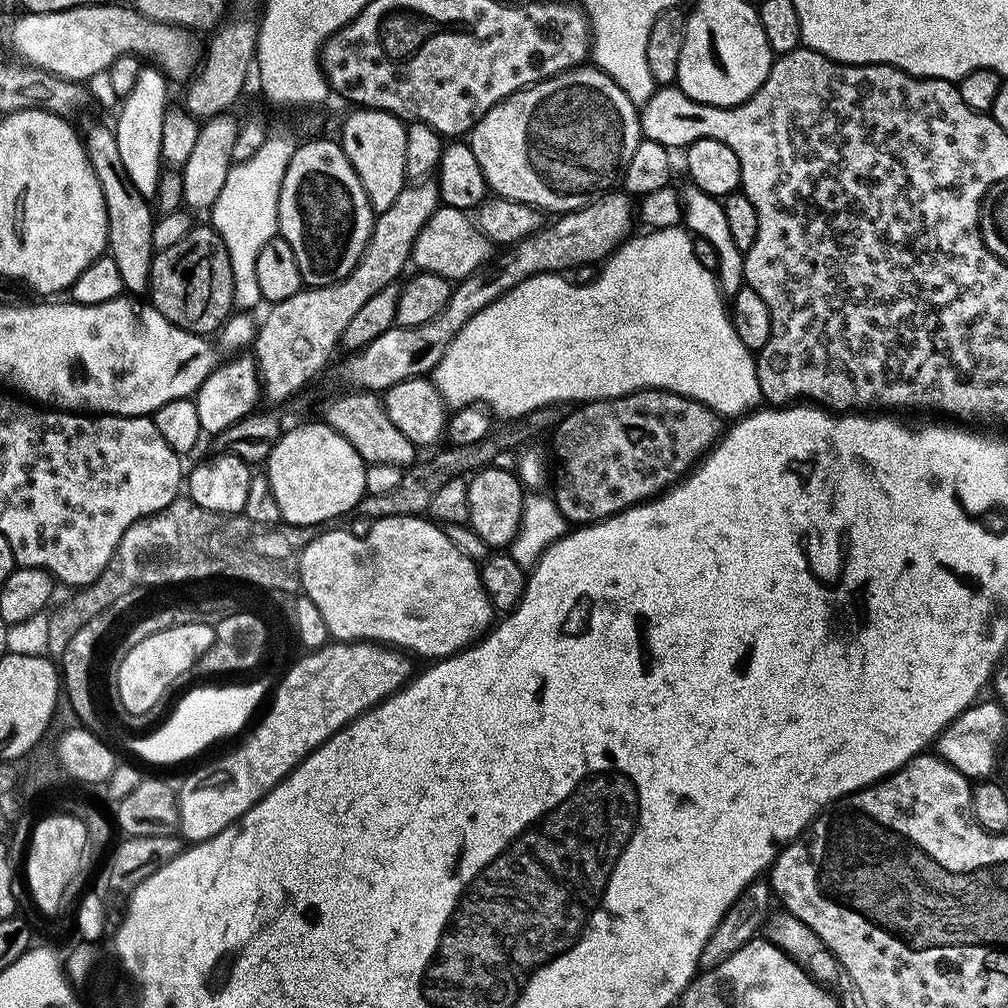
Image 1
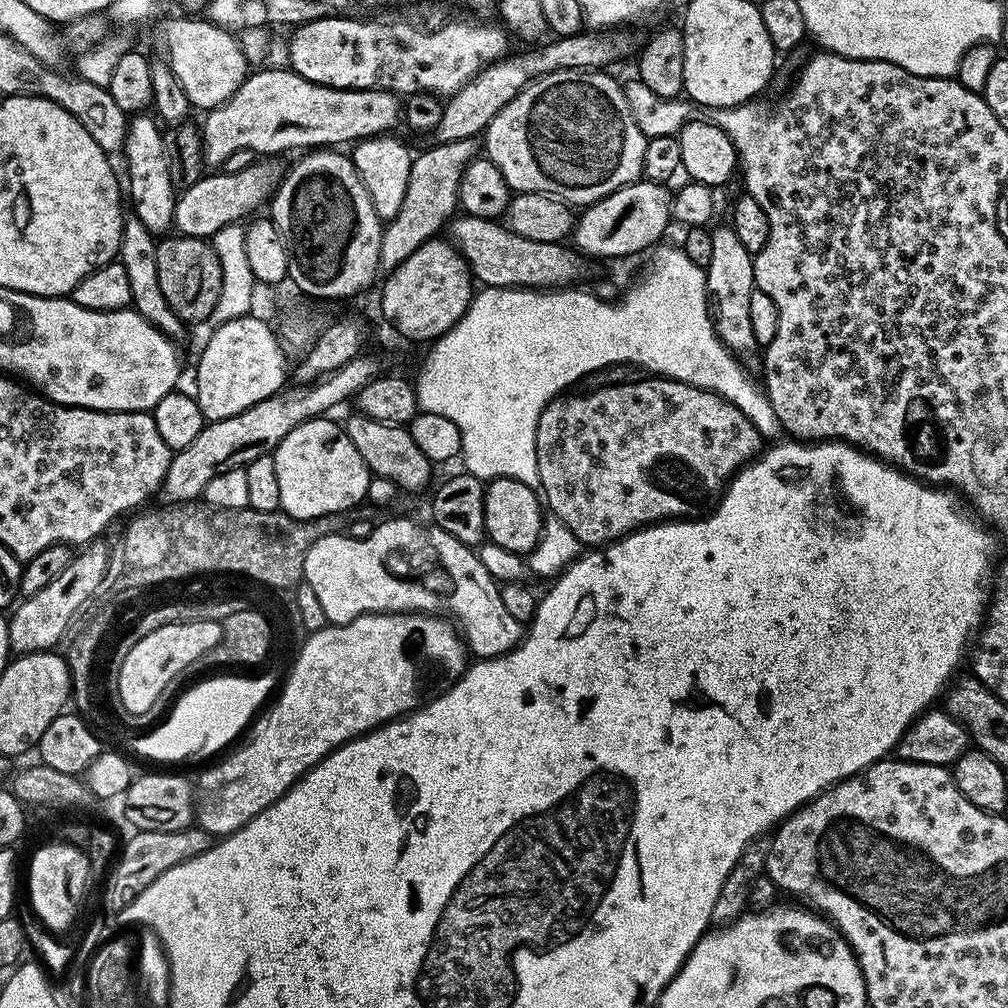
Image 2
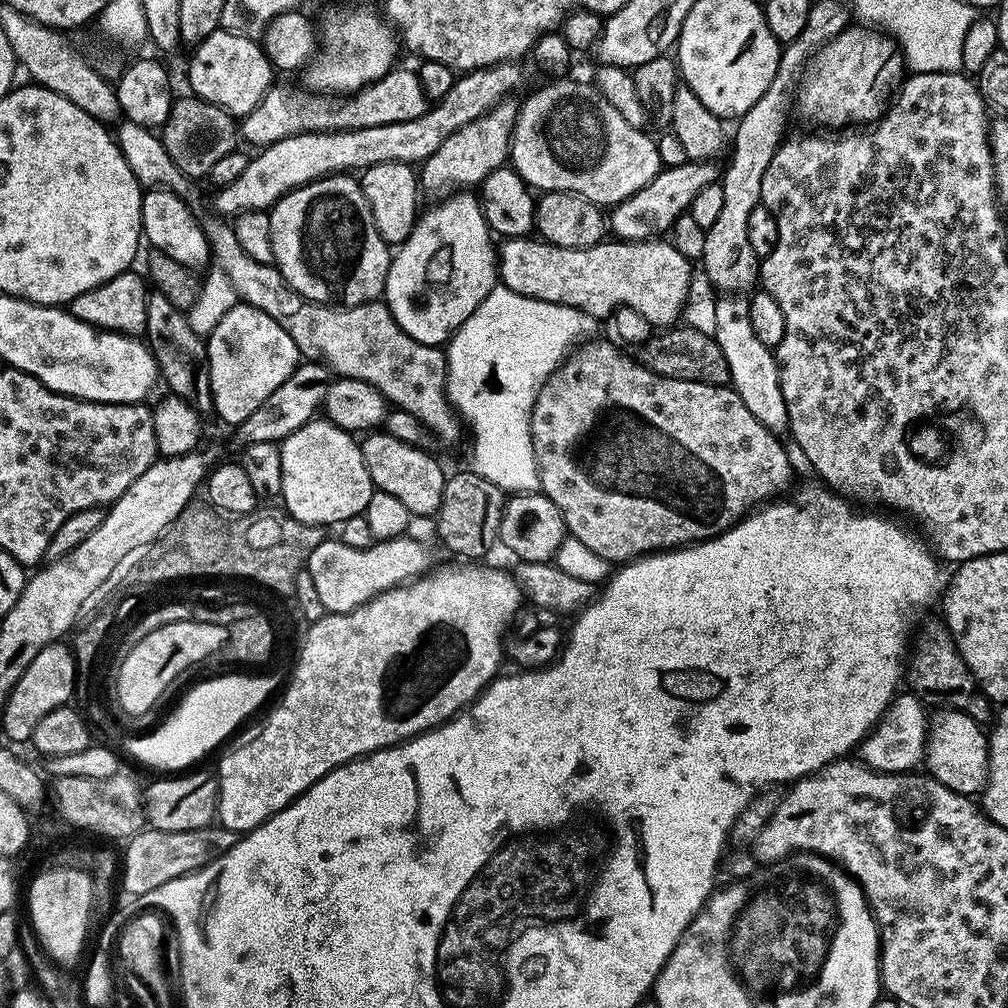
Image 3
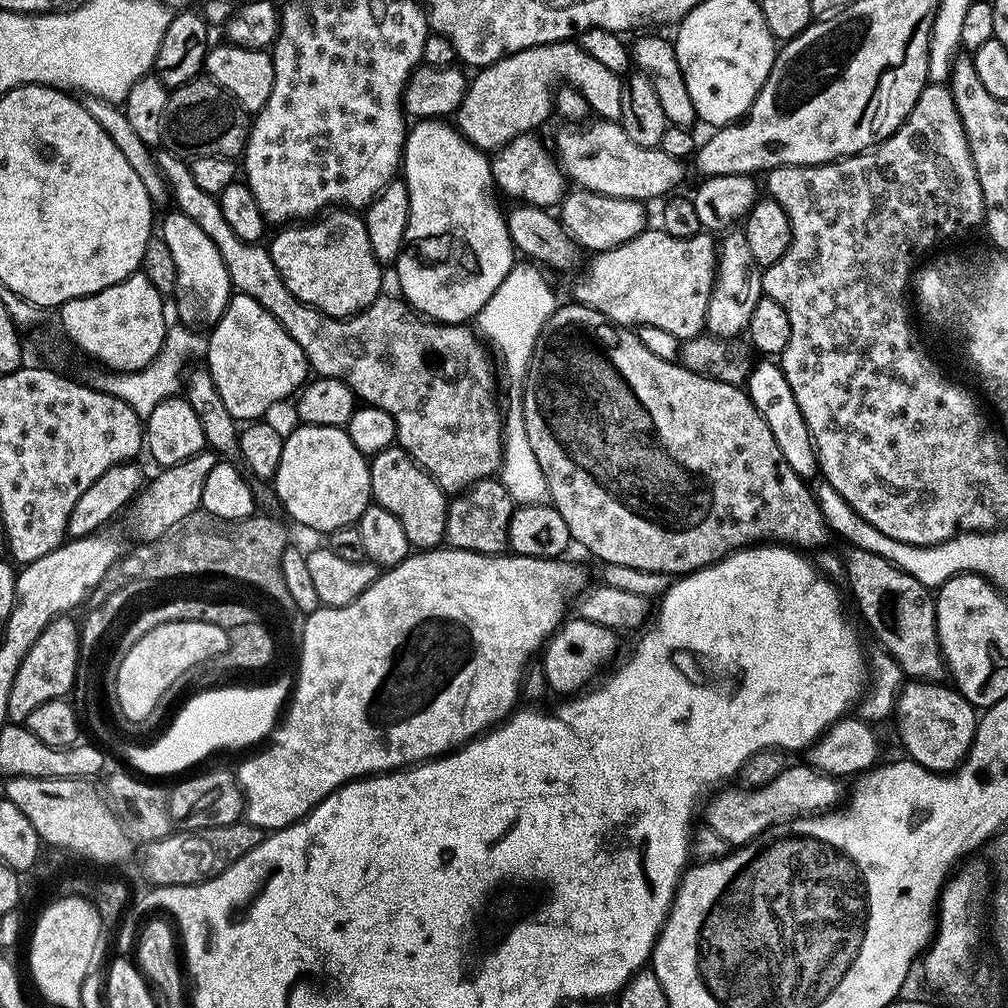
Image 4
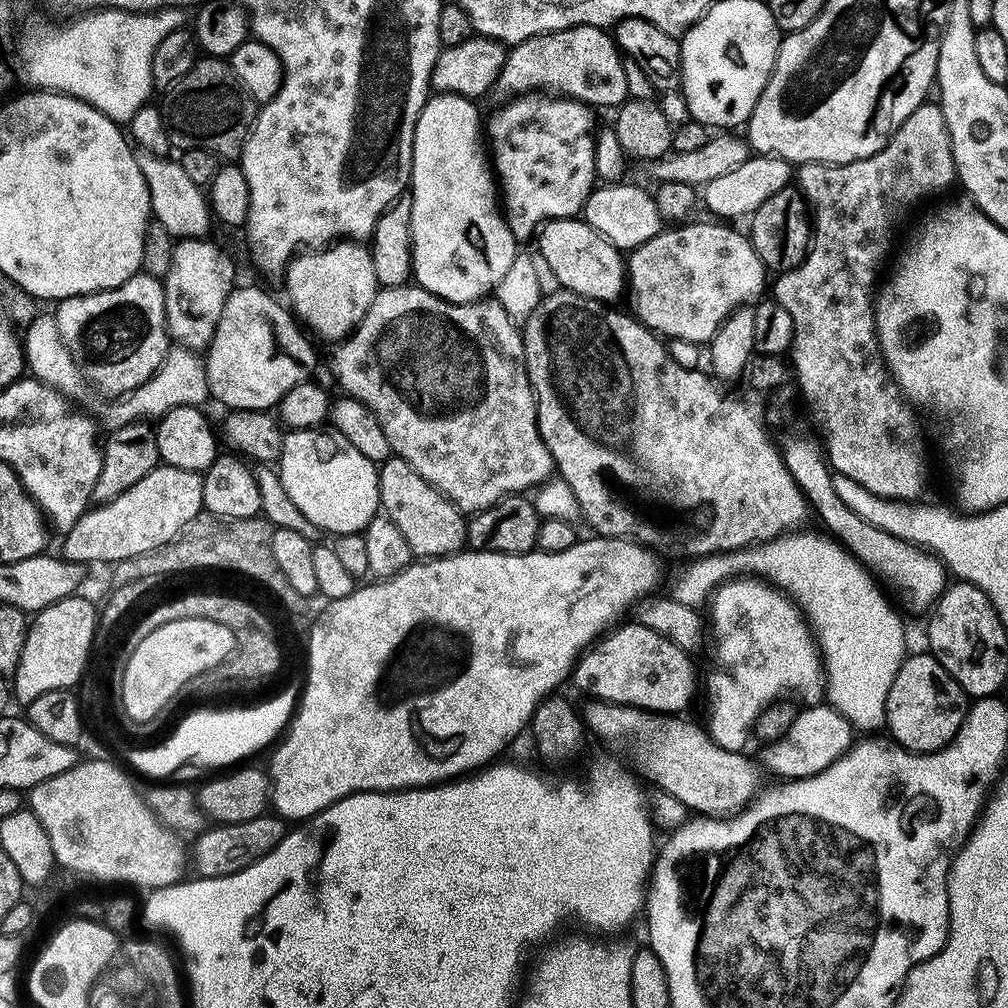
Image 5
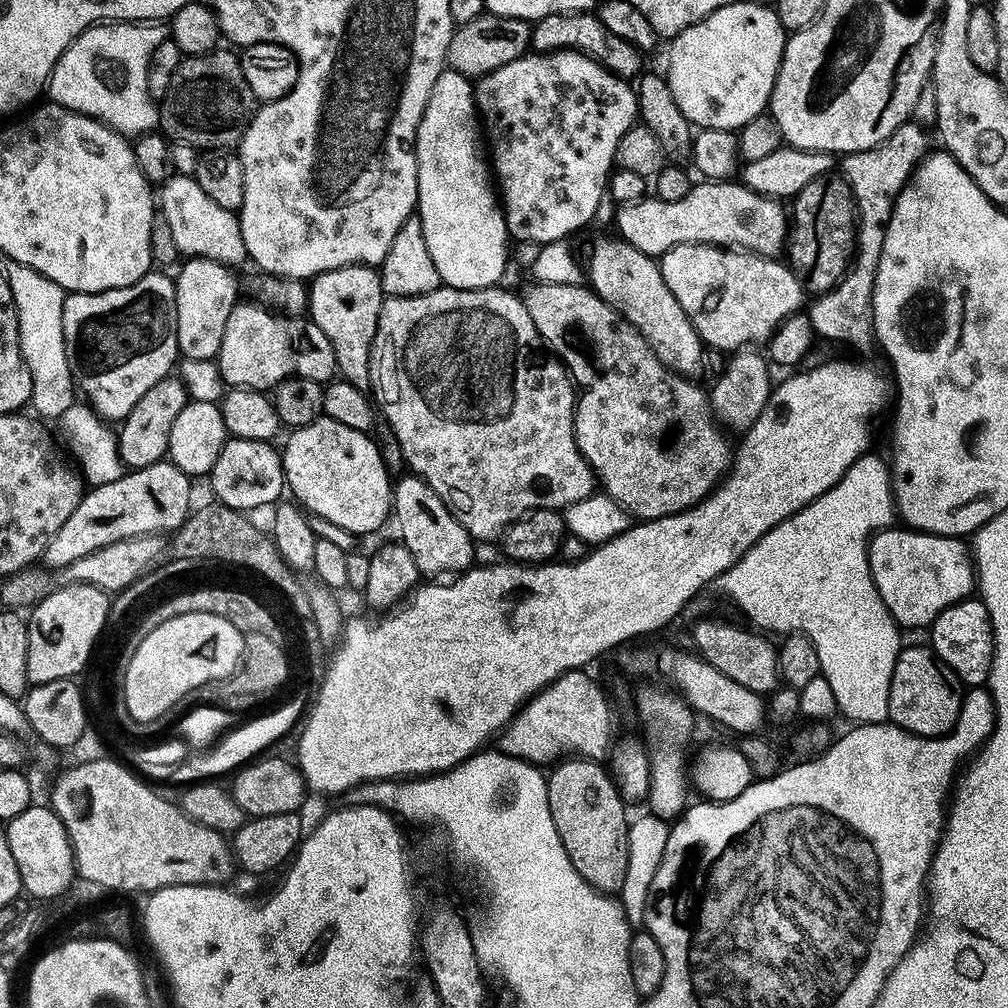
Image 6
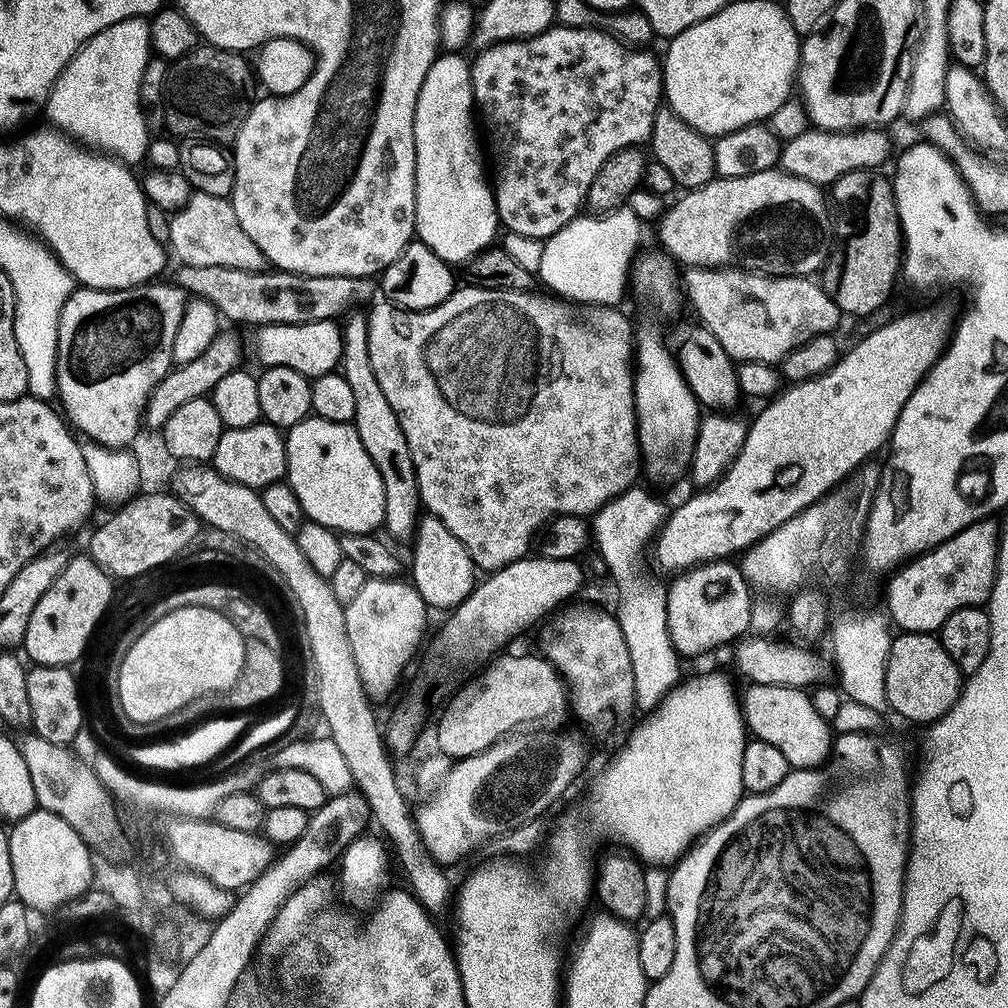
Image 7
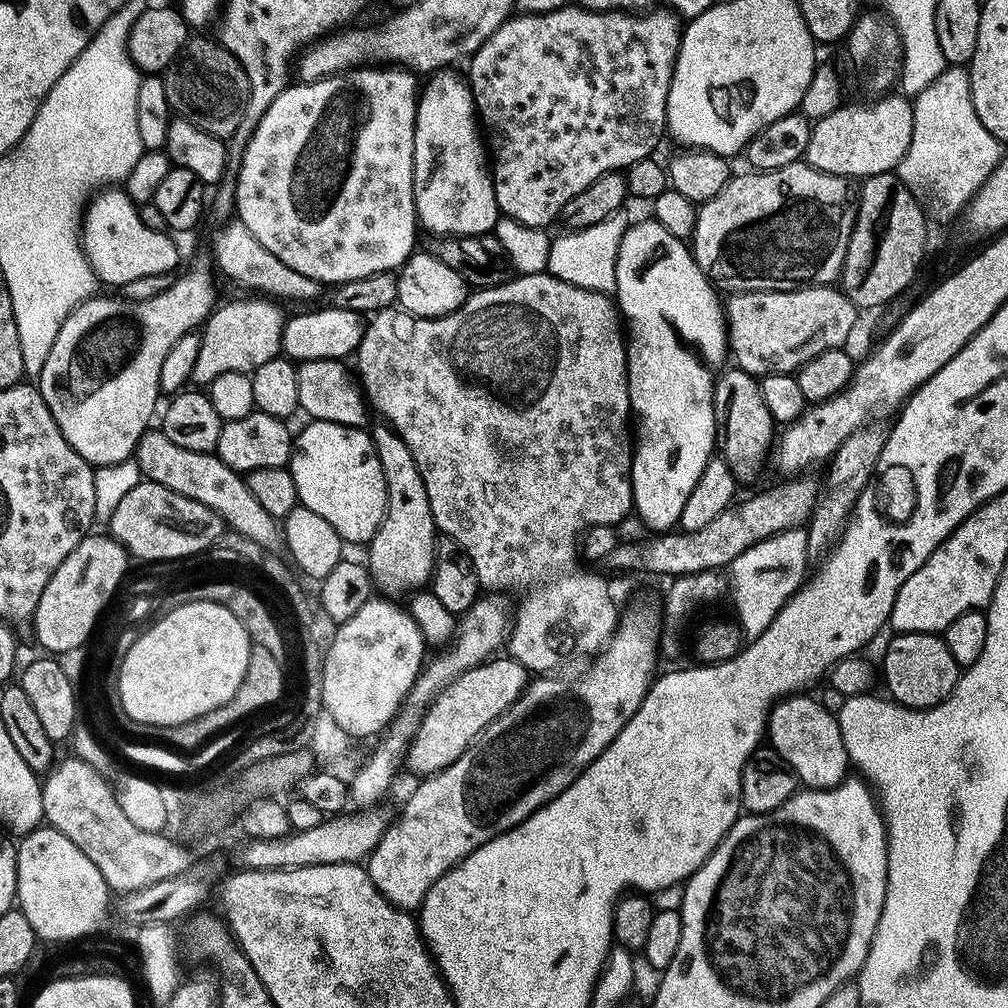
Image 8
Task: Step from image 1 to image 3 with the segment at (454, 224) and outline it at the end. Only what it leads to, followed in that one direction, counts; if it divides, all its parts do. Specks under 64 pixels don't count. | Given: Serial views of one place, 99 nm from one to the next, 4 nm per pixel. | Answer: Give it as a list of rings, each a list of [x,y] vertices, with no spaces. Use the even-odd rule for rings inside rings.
[[[513,236],[505,239],[498,248],[499,283],[523,296],[565,304],[593,318],[611,317],[617,308],[626,306],[636,310],[652,326],[675,325],[688,300],[688,291],[692,288],[693,261],[683,257],[675,245],[664,238],[608,243],[601,242],[589,248],[563,248],[546,244],[539,238]]]

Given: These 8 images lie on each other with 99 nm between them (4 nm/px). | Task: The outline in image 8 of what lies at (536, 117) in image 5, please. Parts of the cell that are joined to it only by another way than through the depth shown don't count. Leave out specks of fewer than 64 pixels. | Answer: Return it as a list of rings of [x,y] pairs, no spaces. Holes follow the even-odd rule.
[[[569,6],[567,8],[559,8],[553,12],[530,12],[527,14],[516,14],[504,21],[502,26],[498,26],[498,30],[494,30],[494,34],[490,34],[490,38],[486,38],[486,42],[477,50],[470,58],[467,65],[466,79],[469,88],[472,89],[472,101],[476,104],[476,115],[478,117],[479,127],[482,129],[483,139],[486,141],[486,152],[490,157],[490,171],[492,174],[492,185],[494,186],[494,194],[496,195],[496,204],[500,208],[501,213],[505,217],[512,219],[514,222],[522,223],[524,226],[547,229],[548,224],[557,223],[560,211],[566,206],[566,202],[570,202],[570,198],[574,198],[578,194],[582,194],[582,190],[586,190],[586,186],[590,186],[590,182],[594,182],[598,178],[602,178],[602,174],[614,172],[617,170],[627,170],[632,164],[640,159],[651,157],[659,146],[660,139],[665,139],[666,125],[668,122],[668,91],[670,90],[670,82],[674,74],[674,66],[676,65],[676,55],[680,49],[680,38],[682,35],[682,20],[675,12],[671,10],[653,10],[643,14],[633,14],[631,12],[591,12],[579,6]]]

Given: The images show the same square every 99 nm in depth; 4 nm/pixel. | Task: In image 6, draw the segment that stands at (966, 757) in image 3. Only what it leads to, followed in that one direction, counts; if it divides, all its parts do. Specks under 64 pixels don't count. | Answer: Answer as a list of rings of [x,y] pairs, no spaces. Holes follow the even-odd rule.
[[[901,647],[897,661],[894,662],[893,676],[890,678],[888,720],[891,723],[919,736],[946,736],[960,718],[960,707],[963,701],[964,692],[960,679],[956,677],[954,670],[950,670],[950,666],[940,661],[939,656],[932,651],[931,647]]]

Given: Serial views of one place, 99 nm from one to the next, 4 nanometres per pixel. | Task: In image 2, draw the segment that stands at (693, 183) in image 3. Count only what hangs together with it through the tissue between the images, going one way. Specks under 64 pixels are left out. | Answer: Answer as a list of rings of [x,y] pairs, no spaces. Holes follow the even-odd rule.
[[[641,178],[614,190],[614,194],[587,205],[579,213],[570,237],[575,251],[588,258],[597,256],[600,260],[632,256],[635,252],[647,253],[661,243],[660,235],[667,230],[672,220],[673,193],[667,192],[668,190],[655,180]]]

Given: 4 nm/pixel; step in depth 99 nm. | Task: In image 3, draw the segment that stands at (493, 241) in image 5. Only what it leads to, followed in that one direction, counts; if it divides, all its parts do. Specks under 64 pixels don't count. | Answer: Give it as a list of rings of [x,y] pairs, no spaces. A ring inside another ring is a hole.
[[[460,190],[455,194],[448,194],[443,197],[429,212],[421,211],[419,213],[414,230],[404,239],[403,244],[395,249],[392,265],[388,267],[388,277],[386,278],[386,286],[384,287],[383,303],[388,305],[390,314],[394,318],[394,322],[398,322],[398,326],[406,334],[410,334],[410,338],[414,338],[423,344],[431,344],[433,346],[447,345],[452,339],[452,335],[462,326],[462,322],[466,322],[466,318],[470,318],[470,314],[474,314],[474,310],[478,310],[478,306],[498,284],[498,248],[494,241],[493,233],[488,227],[484,212],[480,209],[479,199],[475,195],[472,196],[471,191]]]

